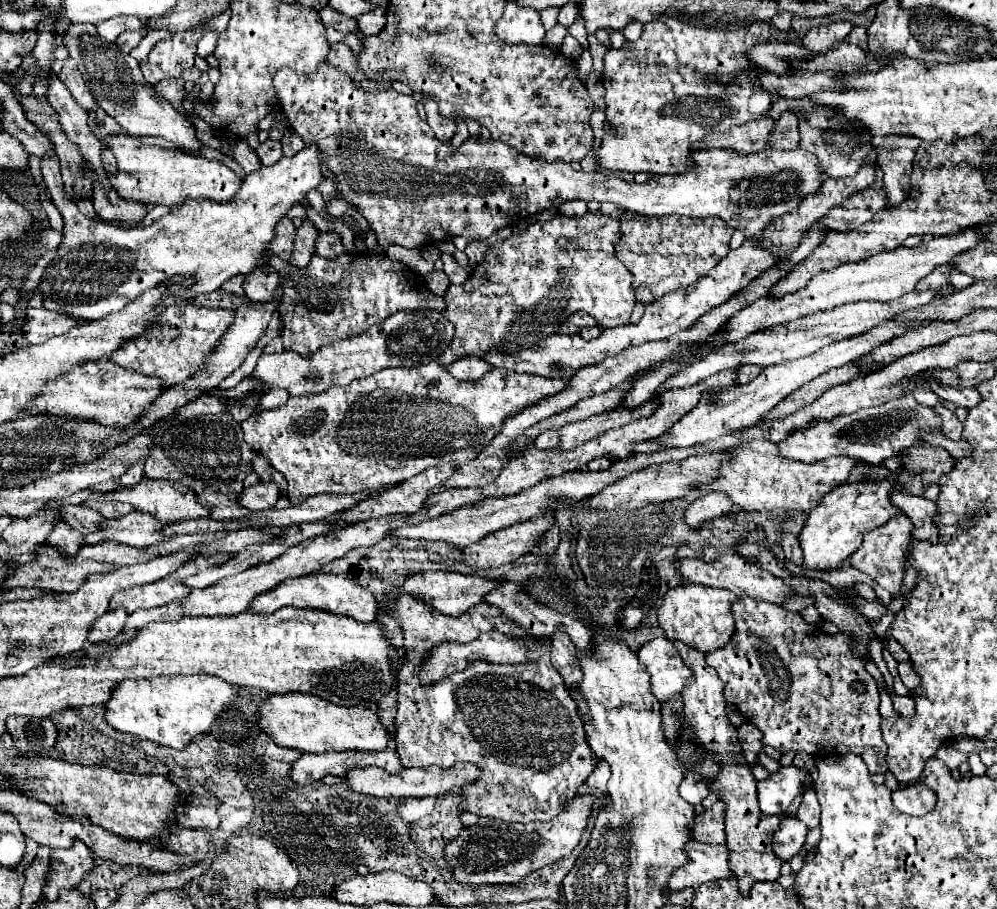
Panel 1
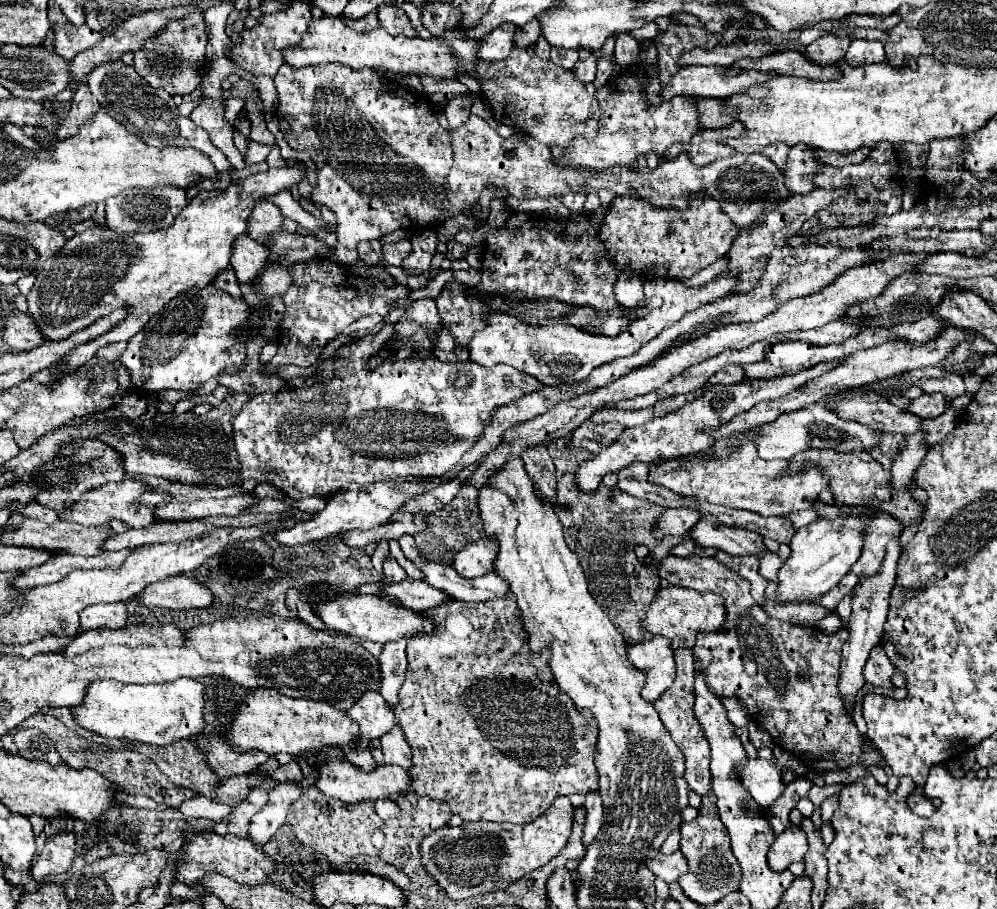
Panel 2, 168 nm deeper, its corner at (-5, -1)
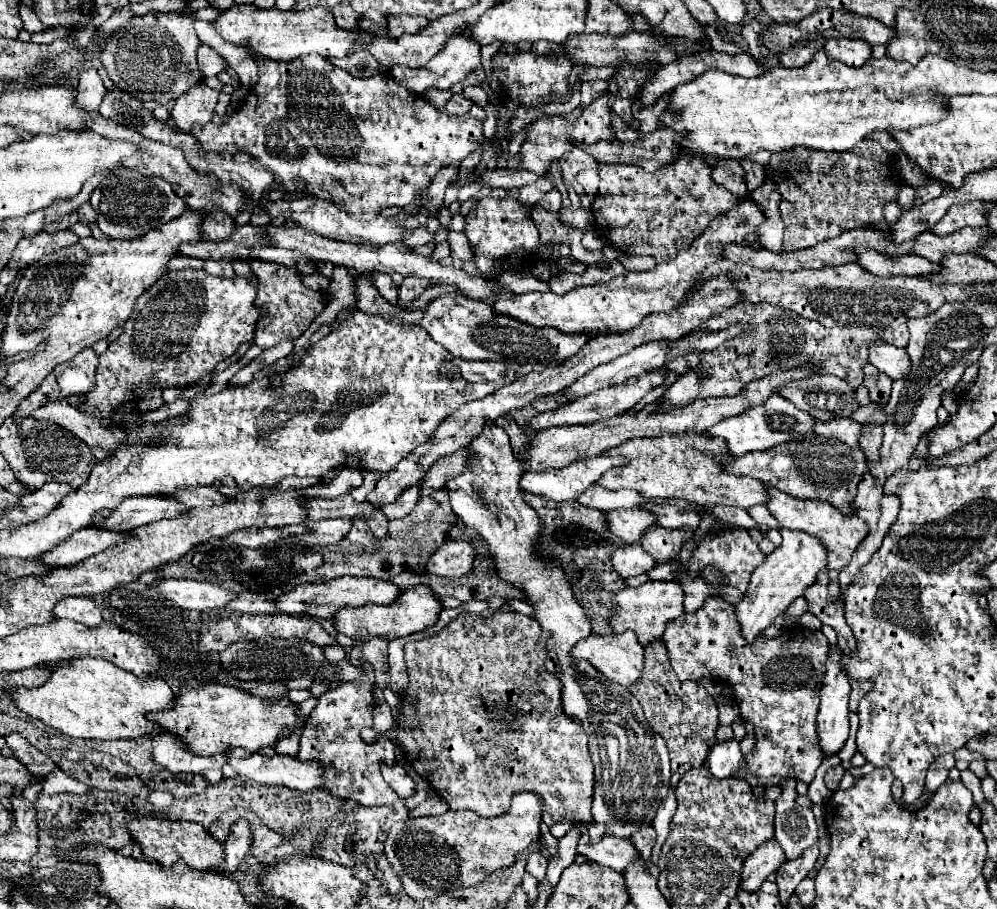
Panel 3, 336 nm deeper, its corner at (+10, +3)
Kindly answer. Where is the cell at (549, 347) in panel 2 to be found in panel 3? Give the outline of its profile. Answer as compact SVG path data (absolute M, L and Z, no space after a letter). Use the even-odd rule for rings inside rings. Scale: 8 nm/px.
M443 295L425 307L423 329L453 355L465 361L501 361L507 363L519 377L531 371L541 373L547 367L557 367L577 355L589 343L589 335L565 335L555 327L533 327L509 315L499 315L483 301L465 299L463 295Z

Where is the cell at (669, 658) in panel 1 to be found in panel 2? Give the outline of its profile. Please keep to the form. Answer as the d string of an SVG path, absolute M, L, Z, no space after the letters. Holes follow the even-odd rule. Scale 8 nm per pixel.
M654 635L650 641L630 645L626 653L632 665L646 673L646 683L640 691L642 699L656 701L672 685L676 677L670 641L660 635Z

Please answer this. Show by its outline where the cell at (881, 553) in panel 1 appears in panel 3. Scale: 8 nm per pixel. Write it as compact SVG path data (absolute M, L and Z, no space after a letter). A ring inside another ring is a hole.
M769 487L767 509L779 521L781 527L817 535L825 543L825 547L829 549L829 569L835 569L835 571L841 571L843 567L847 567L851 563L857 545L869 533L869 525L863 519L859 519L857 515L843 515L831 503L825 503L819 499L817 501L803 501L803 499L789 497L787 493L783 493L775 487Z

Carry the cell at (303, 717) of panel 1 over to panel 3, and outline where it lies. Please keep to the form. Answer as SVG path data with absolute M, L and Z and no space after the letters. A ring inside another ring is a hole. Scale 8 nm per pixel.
M213 683L199 689L181 689L181 695L175 697L173 709L153 713L149 719L163 725L165 731L181 735L193 753L211 757L217 753L227 753L233 747L243 747L247 751L273 747L279 741L283 727L289 727L295 733L299 725L299 707L287 697L263 699L239 687Z

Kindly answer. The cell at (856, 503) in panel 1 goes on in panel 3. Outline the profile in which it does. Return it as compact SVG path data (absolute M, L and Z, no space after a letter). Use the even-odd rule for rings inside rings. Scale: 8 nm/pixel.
M781 529L783 543L767 555L765 563L753 571L753 579L749 583L749 589L743 597L743 601L737 603L737 619L741 623L741 633L745 639L753 641L757 633L765 631L779 615L787 611L787 607L805 593L807 587L811 587L817 581L817 575L821 571L827 571L827 547L817 539L815 535L797 533L789 529Z

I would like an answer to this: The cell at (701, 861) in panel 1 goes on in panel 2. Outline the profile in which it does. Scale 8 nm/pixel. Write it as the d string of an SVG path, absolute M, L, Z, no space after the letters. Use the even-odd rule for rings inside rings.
M680 851L672 853L672 855L662 855L662 853L658 853L658 855L650 857L650 859L646 859L646 865L648 865L648 869L650 869L656 877L664 879L666 883L678 881L680 875L688 873L688 863L686 863L686 859L680 855Z

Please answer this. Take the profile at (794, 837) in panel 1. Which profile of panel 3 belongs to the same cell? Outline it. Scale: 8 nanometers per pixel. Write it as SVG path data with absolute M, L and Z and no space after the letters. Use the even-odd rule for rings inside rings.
M777 839L761 843L761 847L757 847L743 863L741 887L745 887L747 891L757 891L757 887L761 887L767 875L777 871L783 863L785 863L785 851L777 843Z

